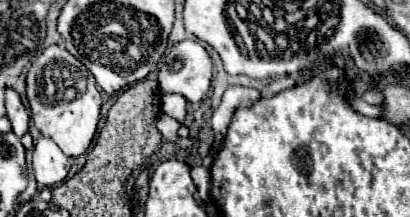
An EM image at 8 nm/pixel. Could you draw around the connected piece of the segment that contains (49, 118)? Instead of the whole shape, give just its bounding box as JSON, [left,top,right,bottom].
[26,45,102,157]

